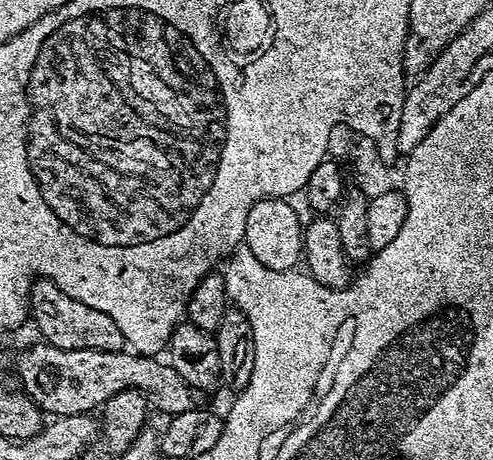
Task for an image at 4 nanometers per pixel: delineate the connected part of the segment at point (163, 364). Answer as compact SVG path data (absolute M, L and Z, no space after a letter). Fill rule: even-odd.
M38 342L19 356L19 380L22 391L44 413L56 416L86 416L102 409L113 394L135 388L146 394L148 399L157 398L161 411L168 417L181 414L196 407L197 393L190 388L163 358L144 356L138 352L106 352L105 350L61 350L46 342ZM163 359L163 360L159 360ZM95 408L95 409L94 409Z

